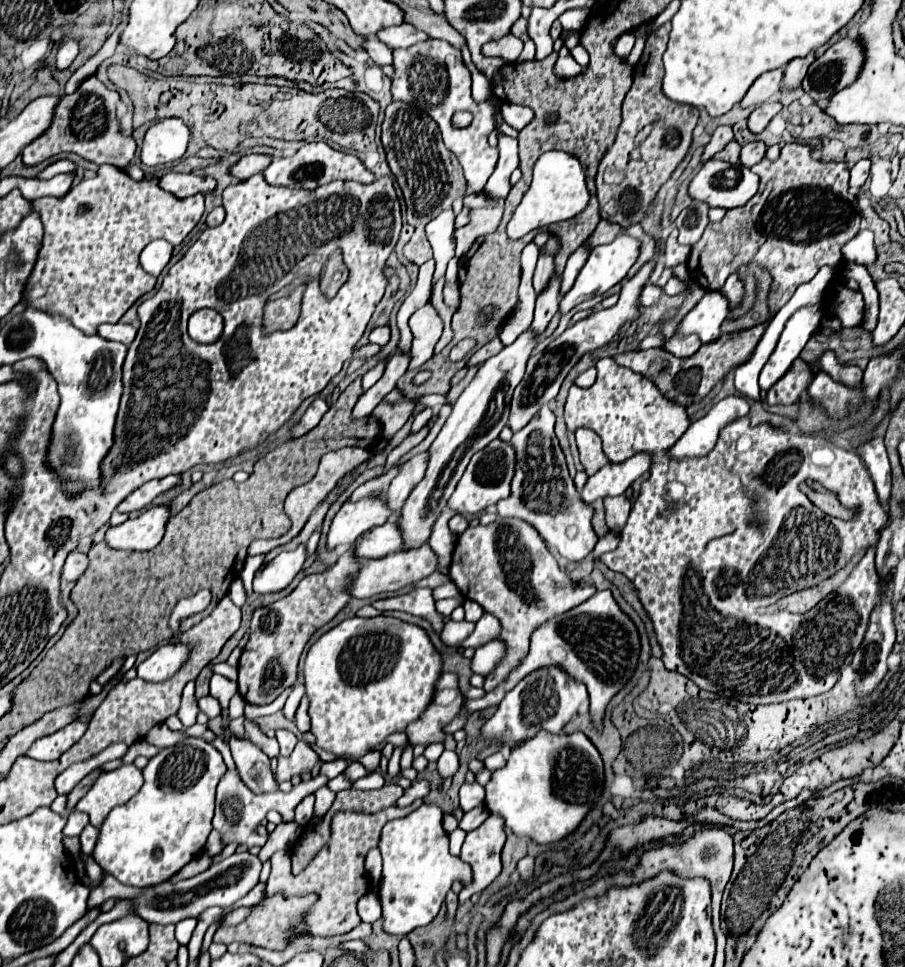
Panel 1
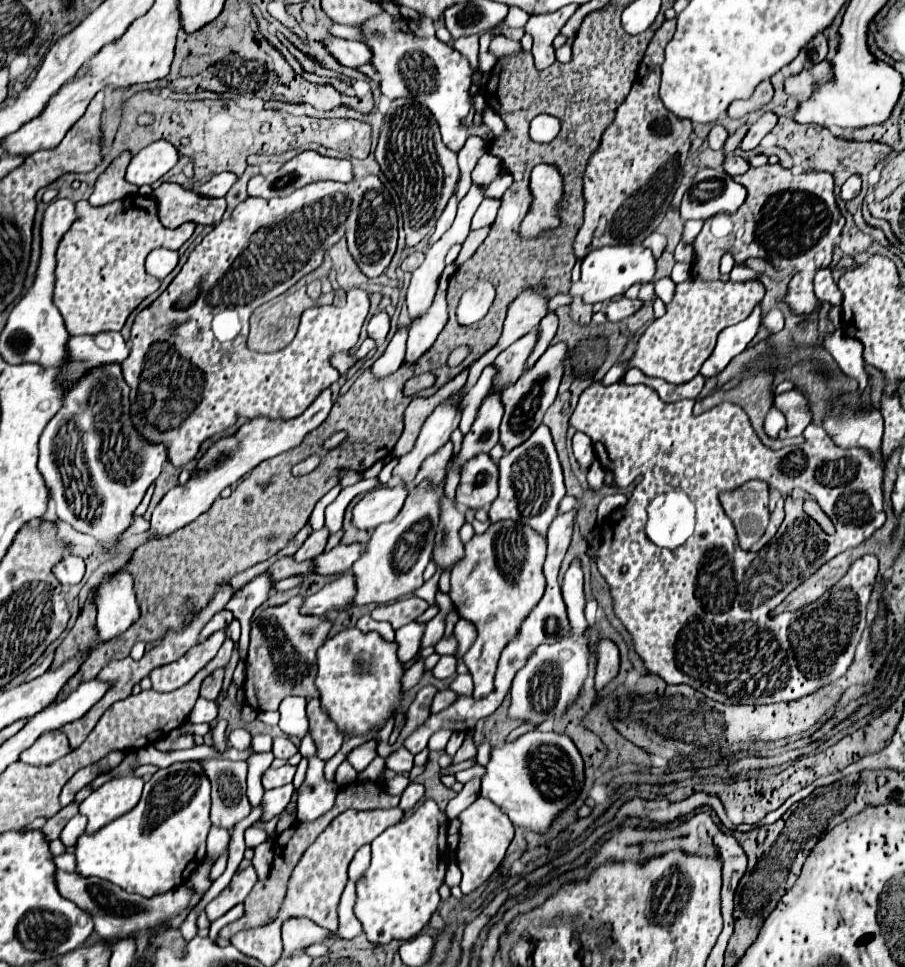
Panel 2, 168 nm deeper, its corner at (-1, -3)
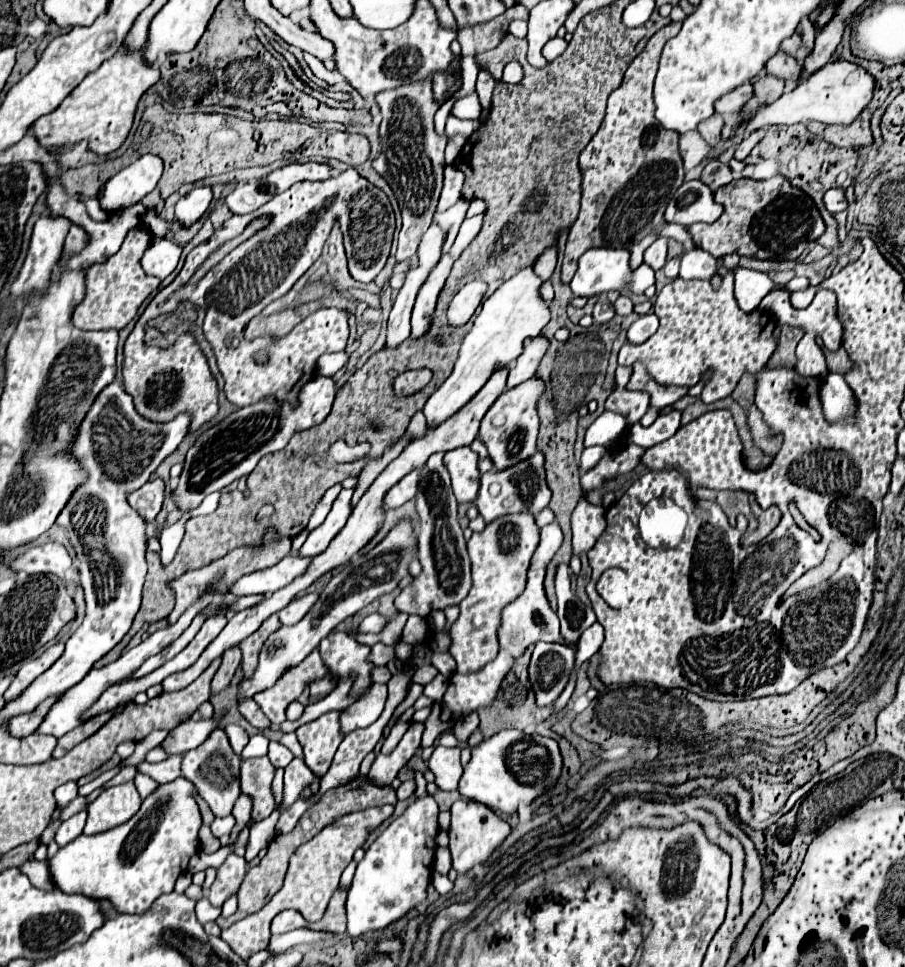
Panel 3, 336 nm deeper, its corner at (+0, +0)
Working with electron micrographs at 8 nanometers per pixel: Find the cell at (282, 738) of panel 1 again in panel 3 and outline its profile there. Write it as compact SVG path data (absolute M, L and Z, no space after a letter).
M271 741L271 743L269 743L269 753L267 753L267 757L271 759L271 763L273 763L275 767L287 767L289 761L293 759L293 753L291 753L283 743Z

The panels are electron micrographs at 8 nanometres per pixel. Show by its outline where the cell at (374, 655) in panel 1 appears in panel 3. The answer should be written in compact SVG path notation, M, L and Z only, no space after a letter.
M331 631L319 643L319 653L335 681L347 681L351 679L351 675L355 675L349 697L363 699L369 693L373 685L371 671L375 667L369 661L369 645L359 643L355 635L349 635L345 631Z

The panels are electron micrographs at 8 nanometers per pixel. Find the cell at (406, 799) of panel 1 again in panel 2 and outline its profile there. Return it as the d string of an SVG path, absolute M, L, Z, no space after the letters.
M410 782L410 786L402 792L400 808L402 808L402 810L410 810L422 796L424 796L424 786L418 784L418 782Z

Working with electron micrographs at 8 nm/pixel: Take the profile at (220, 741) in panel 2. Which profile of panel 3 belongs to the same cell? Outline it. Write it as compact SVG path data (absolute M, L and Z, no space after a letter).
M219 727L219 729L211 731L211 735L207 737L207 741L203 741L203 745L199 745L199 749L193 749L193 751L189 751L183 757L181 775L189 777L189 781L195 783L199 795L211 807L211 811L215 813L215 817L225 817L225 815L229 815L233 811L233 805L235 805L235 801L241 795L239 765L241 765L239 755L231 749L227 733Z

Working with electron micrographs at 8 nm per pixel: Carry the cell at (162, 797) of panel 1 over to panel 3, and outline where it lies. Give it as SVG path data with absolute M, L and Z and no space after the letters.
M177 777L171 783L159 785L149 797L145 797L135 817L131 817L123 825L91 837L79 835L75 841L61 847L57 855L49 859L55 885L63 893L81 893L93 899L107 897L113 901L119 913L145 913L157 897L173 891L177 877L187 871L189 859L199 853L199 827L203 825L203 821L195 797L195 785L185 777Z

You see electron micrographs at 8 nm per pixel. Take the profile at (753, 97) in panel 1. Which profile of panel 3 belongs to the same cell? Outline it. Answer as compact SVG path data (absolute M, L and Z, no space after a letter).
M743 83L739 89L733 89L727 93L727 97L721 97L715 103L715 111L721 115L733 115L737 113L749 99L753 97L753 83Z

